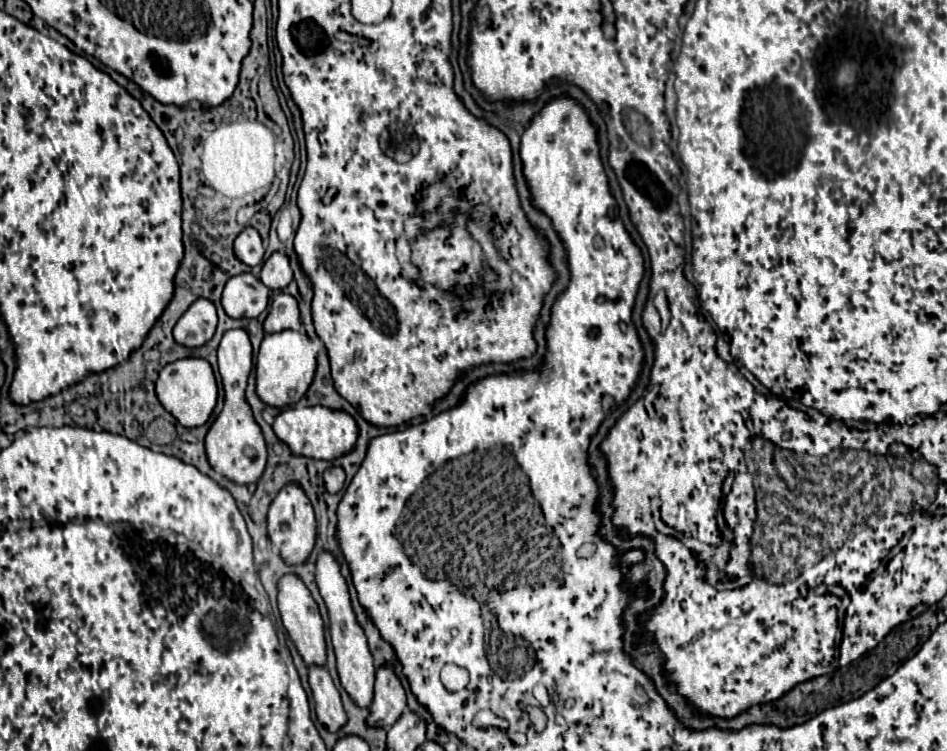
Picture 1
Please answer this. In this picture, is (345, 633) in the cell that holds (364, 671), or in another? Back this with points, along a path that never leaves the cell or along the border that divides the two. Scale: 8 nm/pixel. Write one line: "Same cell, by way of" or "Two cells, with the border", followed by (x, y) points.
Same cell, by way of (354, 651)

